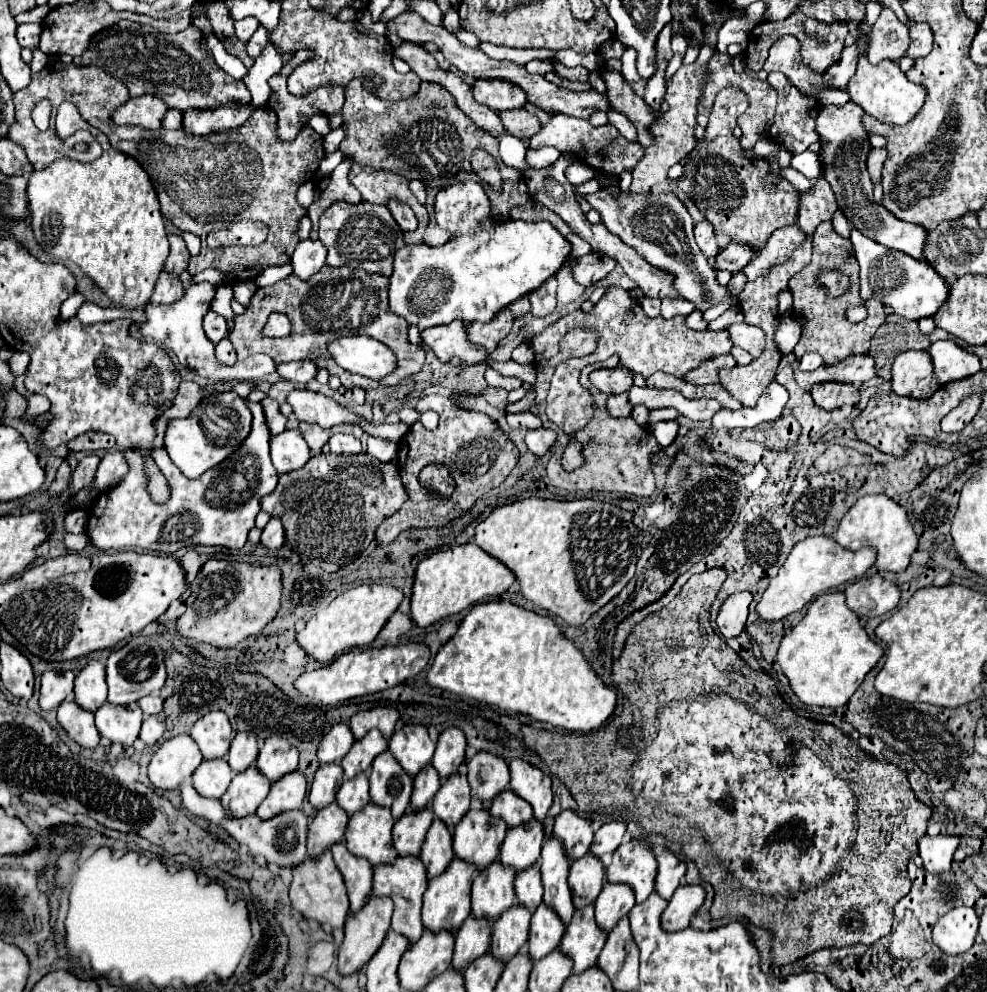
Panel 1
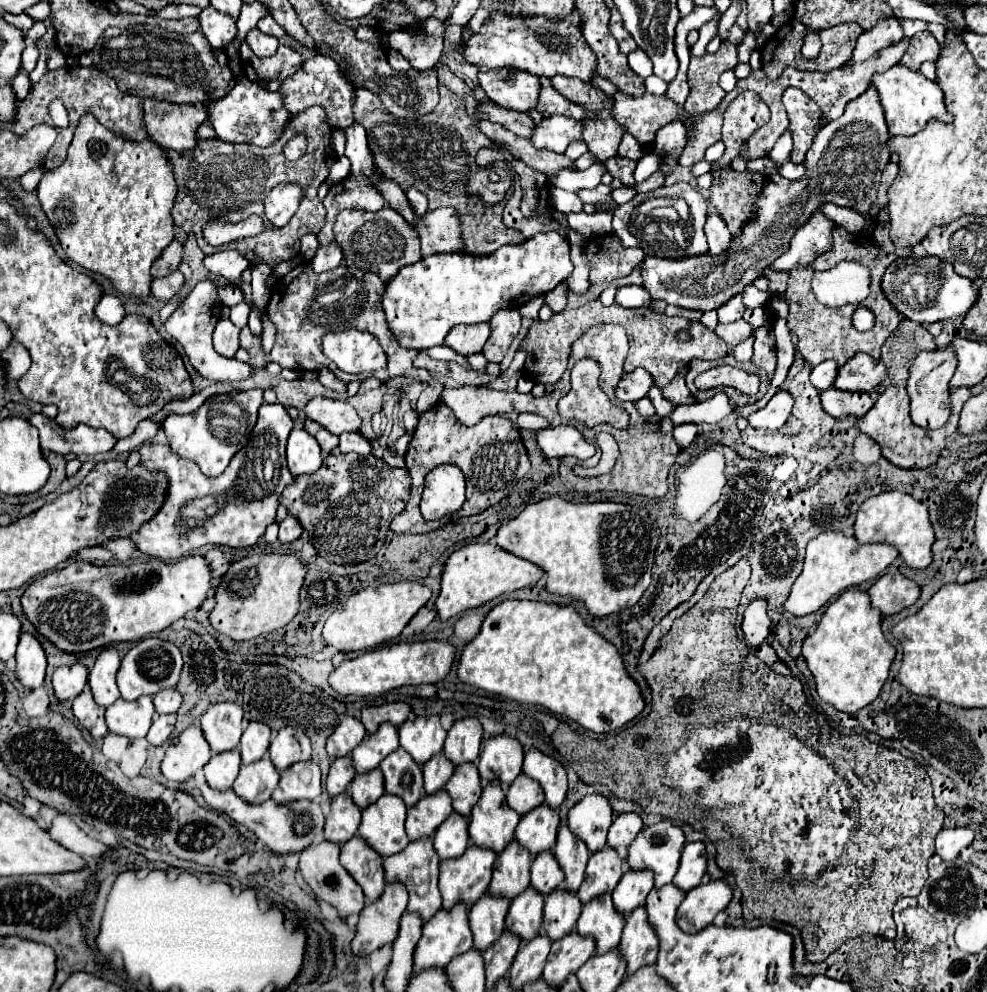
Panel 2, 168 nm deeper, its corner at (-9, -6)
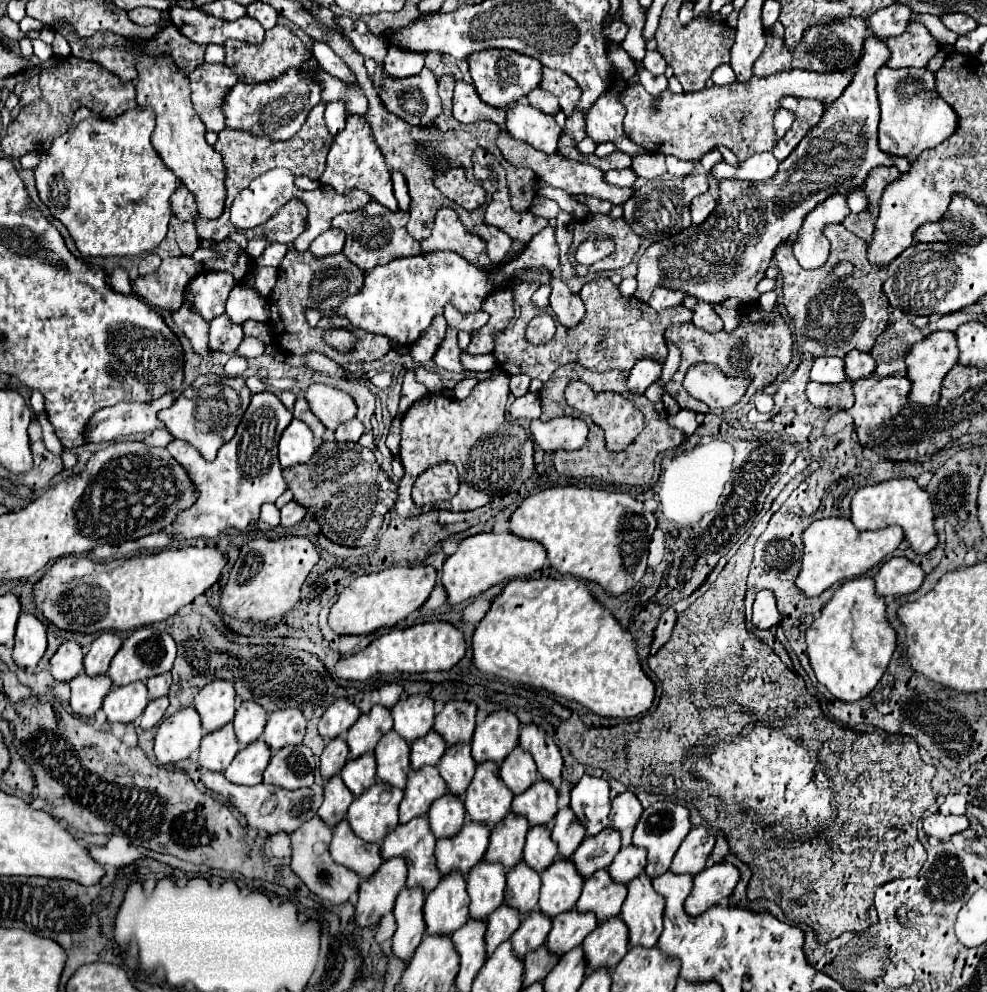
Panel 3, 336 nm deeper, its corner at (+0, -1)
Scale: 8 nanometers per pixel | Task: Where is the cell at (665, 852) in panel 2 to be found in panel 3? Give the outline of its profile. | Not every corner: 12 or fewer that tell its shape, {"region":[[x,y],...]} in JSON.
{"region":[[676,800],[642,812],[632,844],[648,850],[646,874],[662,876],[692,830]]}

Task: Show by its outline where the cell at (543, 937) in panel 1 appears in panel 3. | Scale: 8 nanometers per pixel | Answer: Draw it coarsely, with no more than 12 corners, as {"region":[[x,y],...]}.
{"region":[[572,860],[542,870],[538,910],[574,908],[584,878]]}

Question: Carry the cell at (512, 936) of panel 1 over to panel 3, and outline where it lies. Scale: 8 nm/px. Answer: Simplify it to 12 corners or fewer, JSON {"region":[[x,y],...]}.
{"region":[[524,860],[506,872],[506,904],[528,914],[540,874]]}

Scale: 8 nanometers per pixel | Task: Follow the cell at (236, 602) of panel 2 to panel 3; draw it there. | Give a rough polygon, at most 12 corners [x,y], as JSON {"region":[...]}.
{"region":[[304,536],[250,538],[222,610],[270,620],[294,608],[320,550]]}

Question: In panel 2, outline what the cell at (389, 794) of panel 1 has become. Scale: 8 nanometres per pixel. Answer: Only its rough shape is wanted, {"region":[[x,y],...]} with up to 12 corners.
{"region":[[393,751],[379,765],[385,791],[407,807],[421,799],[421,767],[405,753]]}

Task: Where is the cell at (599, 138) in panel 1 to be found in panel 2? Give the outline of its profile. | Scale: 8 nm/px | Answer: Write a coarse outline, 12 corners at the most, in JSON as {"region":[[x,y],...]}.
{"region":[[555,115],[531,137],[537,149],[565,153],[583,135],[581,121]]}

